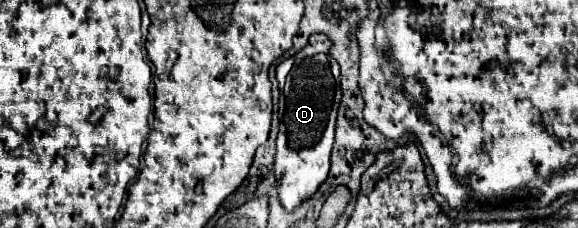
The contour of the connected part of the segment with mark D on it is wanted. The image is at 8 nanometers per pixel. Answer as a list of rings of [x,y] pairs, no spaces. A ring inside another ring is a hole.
[[[312,34],[300,52],[276,66],[276,78],[280,82],[280,132],[276,138],[274,174],[280,182],[278,198],[286,212],[294,212],[304,200],[312,198],[328,178],[334,124],[342,96],[340,68],[328,54],[330,44],[324,34]]]

